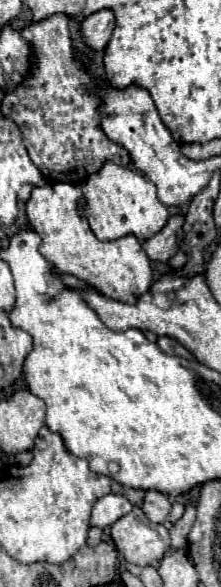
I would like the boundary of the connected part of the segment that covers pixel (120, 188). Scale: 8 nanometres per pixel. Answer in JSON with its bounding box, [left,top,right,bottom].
[77,161,169,241]

